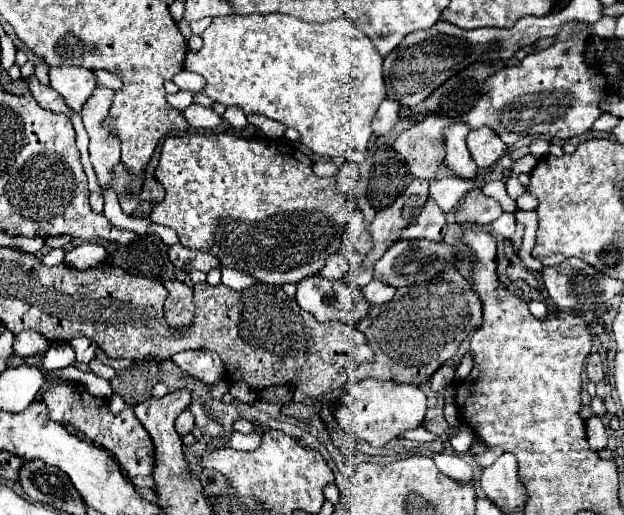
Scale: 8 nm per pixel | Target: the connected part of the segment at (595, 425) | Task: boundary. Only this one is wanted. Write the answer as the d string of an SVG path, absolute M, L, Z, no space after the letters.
M592 416L590 420L586 420L586 440L594 452L606 448L608 434L606 434L606 428L598 416Z

